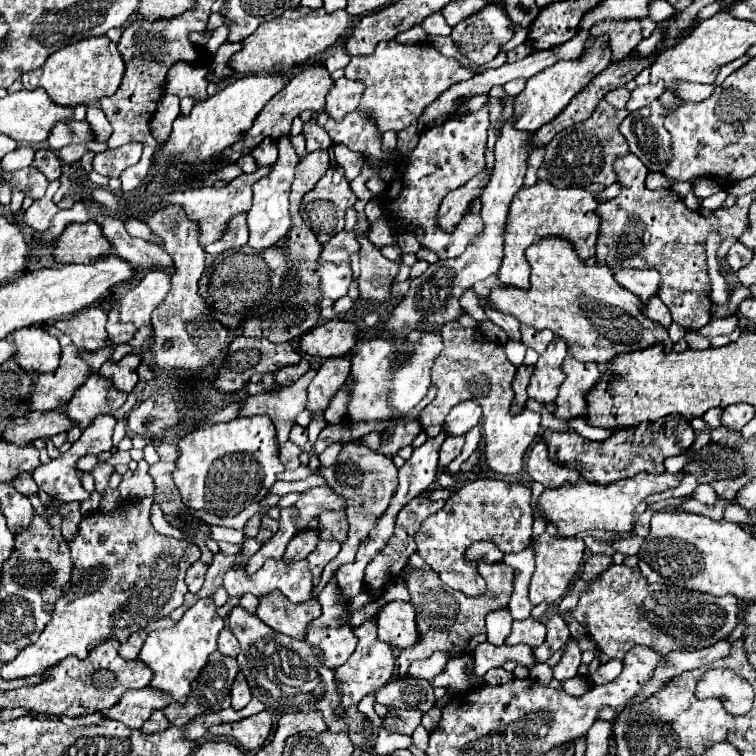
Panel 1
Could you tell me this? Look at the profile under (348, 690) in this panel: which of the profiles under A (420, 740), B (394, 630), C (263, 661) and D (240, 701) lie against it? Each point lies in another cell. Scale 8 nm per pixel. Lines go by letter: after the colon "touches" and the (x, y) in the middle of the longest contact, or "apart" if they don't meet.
A: apart
B: touches (377, 634)
C: touches (339, 695)
D: apart

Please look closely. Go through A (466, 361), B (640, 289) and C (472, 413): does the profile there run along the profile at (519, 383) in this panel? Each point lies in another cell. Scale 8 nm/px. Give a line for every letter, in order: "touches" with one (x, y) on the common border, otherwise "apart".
A: touches (514, 394)
B: apart
C: apart

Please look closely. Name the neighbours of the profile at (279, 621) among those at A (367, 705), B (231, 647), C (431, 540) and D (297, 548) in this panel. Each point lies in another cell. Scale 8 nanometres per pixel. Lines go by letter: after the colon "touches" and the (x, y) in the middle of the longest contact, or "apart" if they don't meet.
A: apart
B: apart
C: apart
D: apart

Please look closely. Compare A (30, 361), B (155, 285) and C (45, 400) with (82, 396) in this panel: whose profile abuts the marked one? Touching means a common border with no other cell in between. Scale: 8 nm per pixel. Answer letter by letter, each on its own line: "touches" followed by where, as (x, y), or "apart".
A: apart
B: apart
C: touches (79, 386)

